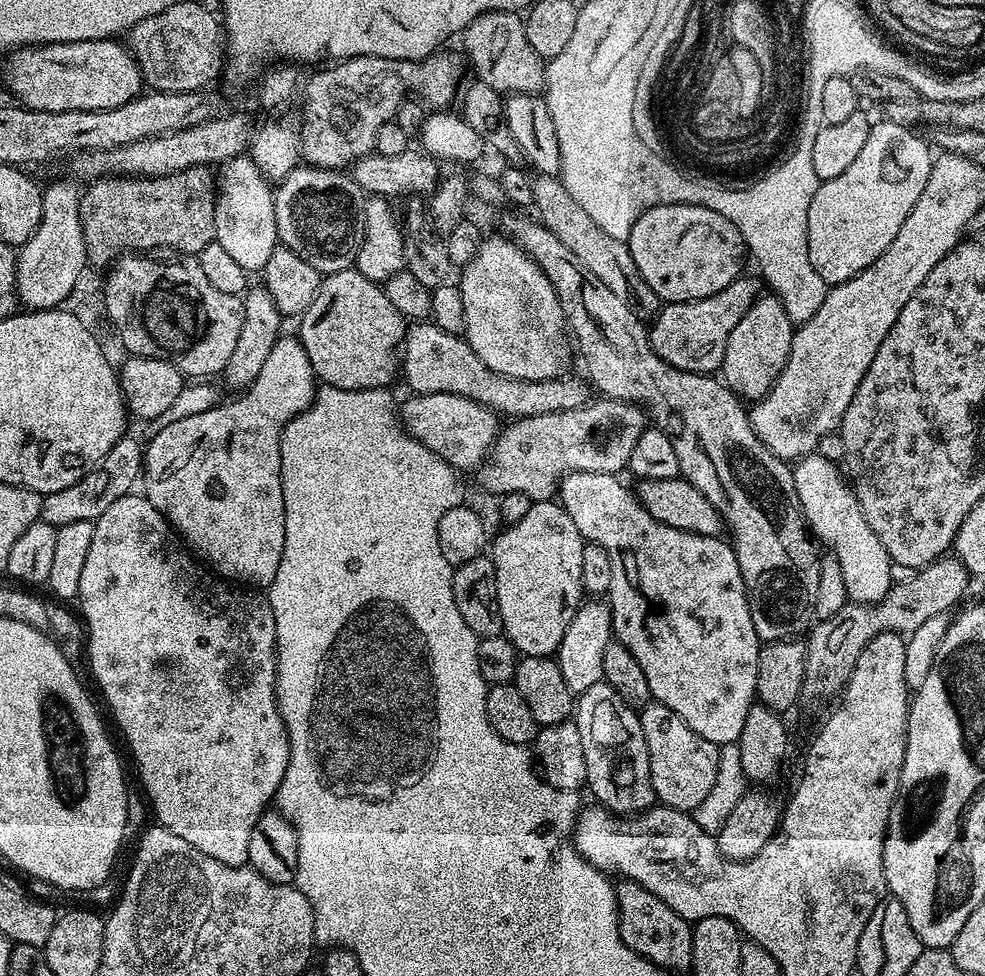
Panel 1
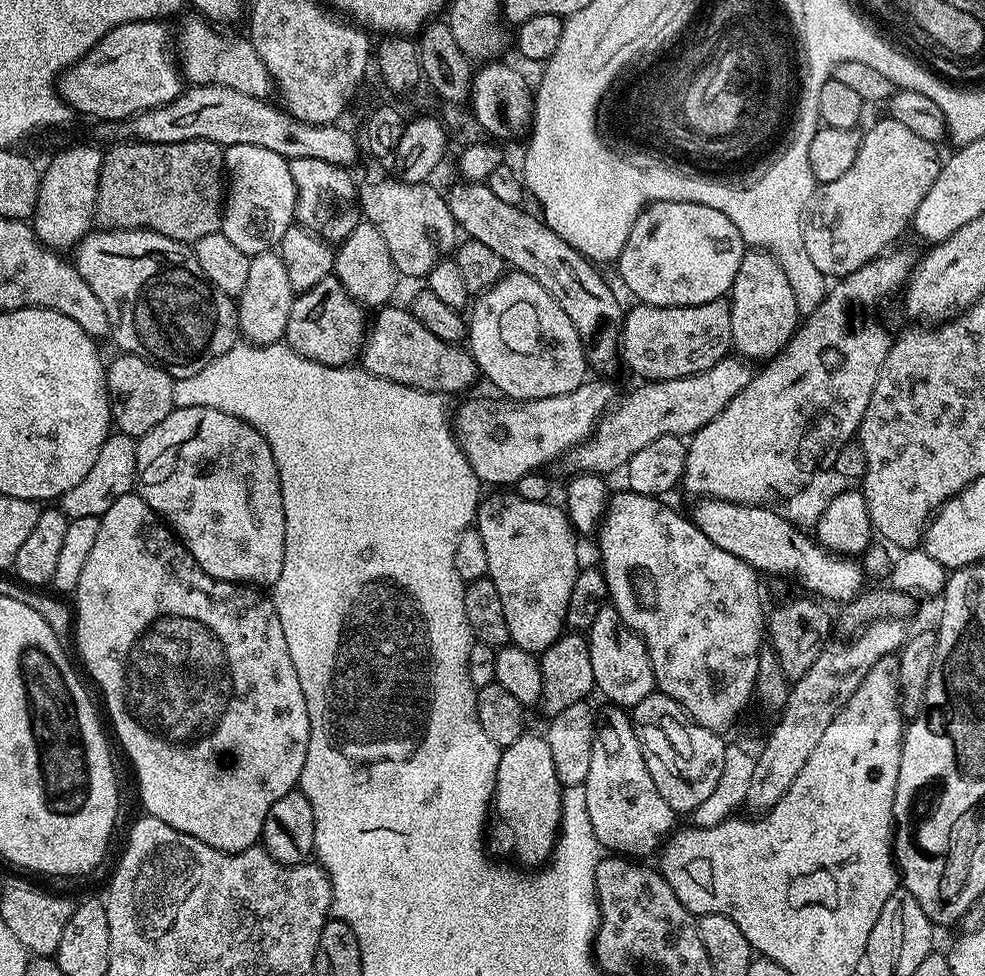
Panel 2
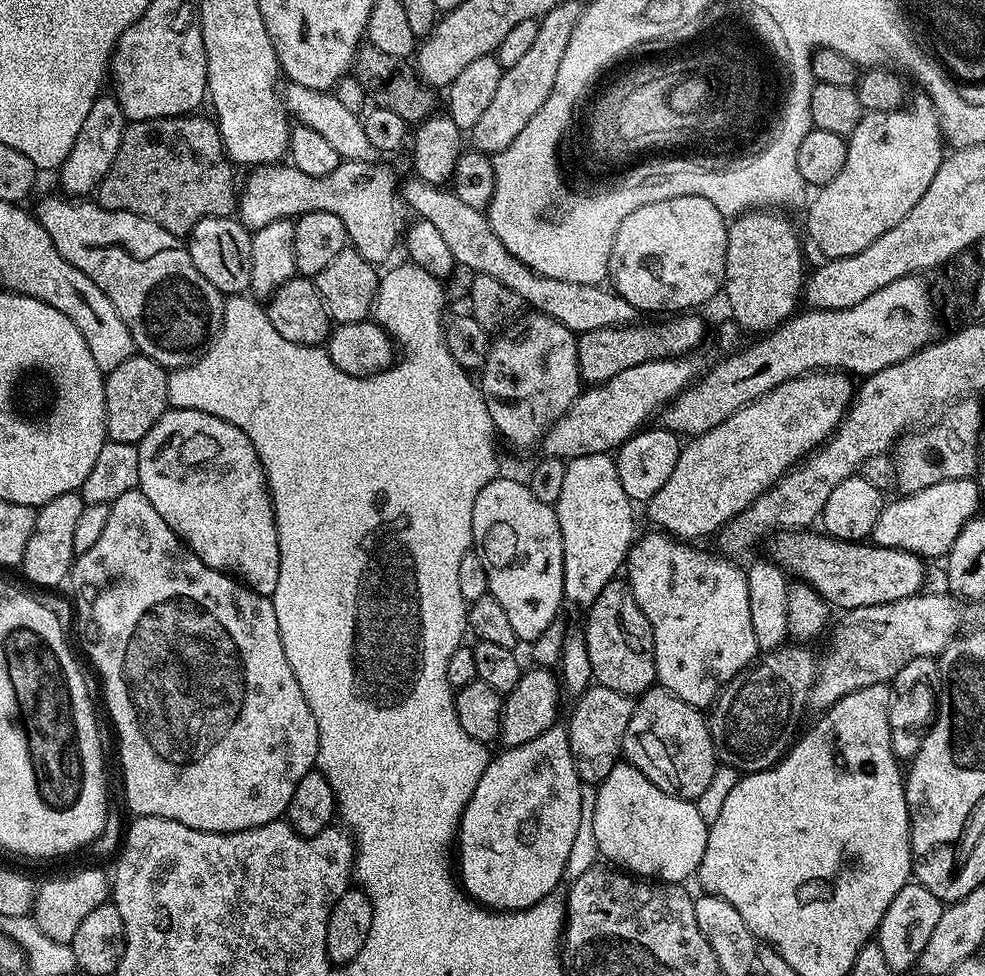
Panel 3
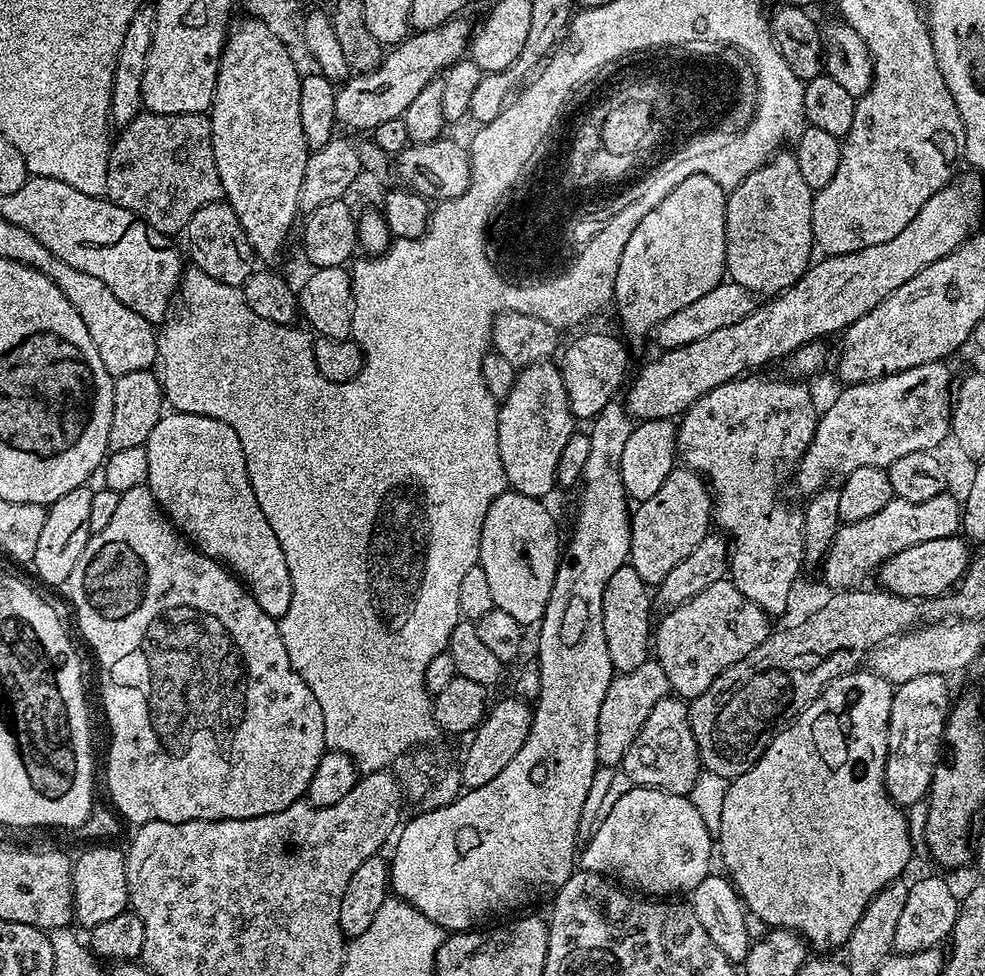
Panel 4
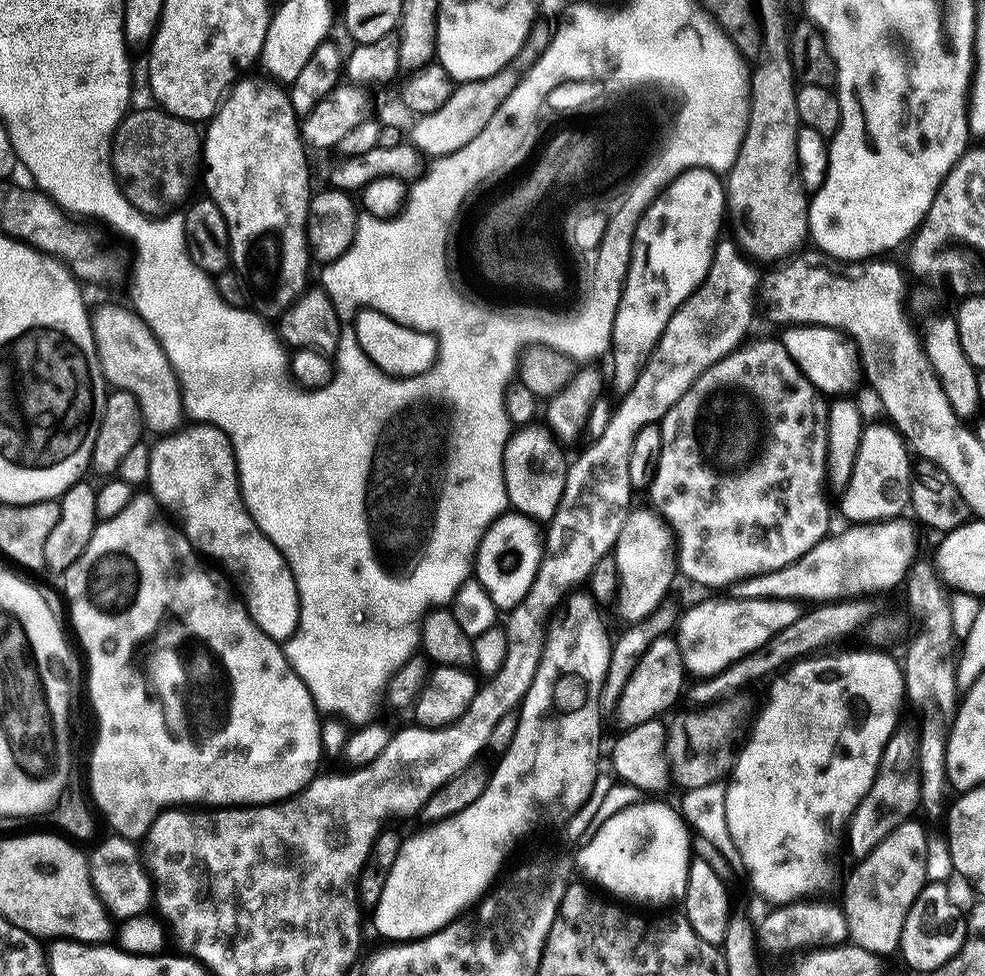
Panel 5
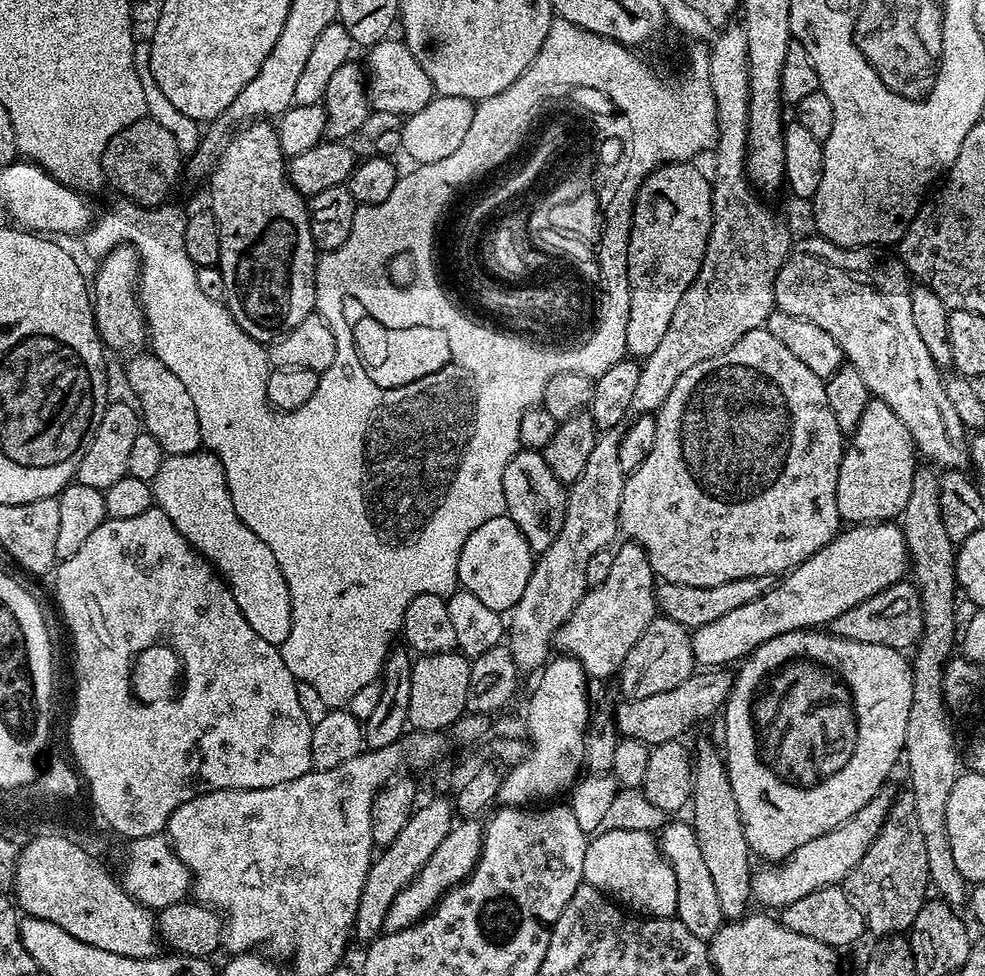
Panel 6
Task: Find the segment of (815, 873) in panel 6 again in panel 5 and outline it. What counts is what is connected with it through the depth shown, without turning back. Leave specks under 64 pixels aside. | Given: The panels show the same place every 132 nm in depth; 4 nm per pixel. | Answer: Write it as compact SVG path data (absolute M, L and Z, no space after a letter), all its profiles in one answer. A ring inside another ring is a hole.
M897 727L884 747L884 753L880 759L880 765L876 771L874 782L870 790L856 808L846 829L846 842L852 846L852 852L856 858L869 856L898 826L913 819L917 815L920 803L920 736L912 728Z

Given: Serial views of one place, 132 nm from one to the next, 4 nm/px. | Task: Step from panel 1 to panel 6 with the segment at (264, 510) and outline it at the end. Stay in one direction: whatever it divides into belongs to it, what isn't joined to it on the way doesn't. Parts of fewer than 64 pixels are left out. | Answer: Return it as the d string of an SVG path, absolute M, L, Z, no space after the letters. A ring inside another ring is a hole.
M207 450L168 456L150 483L155 507L168 515L173 526L216 569L232 591L234 602L238 602L242 618L250 622L250 630L266 642L284 644L292 625L286 578L282 578L278 558L274 558L270 546L238 518L219 458Z

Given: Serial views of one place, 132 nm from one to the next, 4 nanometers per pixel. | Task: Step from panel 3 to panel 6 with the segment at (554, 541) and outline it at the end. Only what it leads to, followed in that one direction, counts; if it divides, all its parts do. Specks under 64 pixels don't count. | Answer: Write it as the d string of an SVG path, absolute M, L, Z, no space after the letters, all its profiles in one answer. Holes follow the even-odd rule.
M506 514L498 518L490 518L490 522L482 522L470 538L466 538L466 546L462 546L462 554L458 558L458 574L456 579L463 591L474 594L490 610L504 614L507 613L522 598L522 590L526 590L526 582L530 582L530 574L534 563L534 553L526 542L522 530Z

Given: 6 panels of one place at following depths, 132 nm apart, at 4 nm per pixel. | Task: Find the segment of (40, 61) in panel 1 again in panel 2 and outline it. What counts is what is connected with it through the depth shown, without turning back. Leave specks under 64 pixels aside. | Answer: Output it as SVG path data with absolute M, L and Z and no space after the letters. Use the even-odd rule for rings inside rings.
M135 20L126 22L110 34L106 34L84 55L77 64L70 65L61 72L58 81L60 96L68 103L73 113L85 112L88 116L97 116L100 120L123 122L140 112L169 104L182 91L182 73L174 59L170 47L170 32L166 23L157 20Z

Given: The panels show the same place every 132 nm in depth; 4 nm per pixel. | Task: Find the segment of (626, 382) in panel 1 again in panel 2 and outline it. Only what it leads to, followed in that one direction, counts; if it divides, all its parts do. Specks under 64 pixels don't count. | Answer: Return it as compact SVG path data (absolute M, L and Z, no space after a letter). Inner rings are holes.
M459 182L446 192L446 202L457 229L465 237L482 242L504 260L509 269L526 274L562 306L566 318L574 322L578 338L582 338L589 369L596 374L608 374L618 368L620 326L624 312L616 301L610 285L604 281L599 267L585 259L558 234L554 234L541 219L523 212L521 205L511 205L496 198L487 183Z

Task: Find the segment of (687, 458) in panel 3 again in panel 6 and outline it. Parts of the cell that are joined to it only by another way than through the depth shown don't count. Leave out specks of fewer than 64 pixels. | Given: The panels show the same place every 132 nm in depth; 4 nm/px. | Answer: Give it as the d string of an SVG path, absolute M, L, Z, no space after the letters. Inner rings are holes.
M624 542L621 548L615 549L614 566L610 566L610 574L606 574L606 582L593 584L585 592L578 606L570 614L570 618L556 631L555 647L567 654L583 666L589 677L604 680L607 676L615 677L624 667L624 659L630 654L634 642L642 638L642 634L657 619L656 584L654 573L648 556L638 544Z

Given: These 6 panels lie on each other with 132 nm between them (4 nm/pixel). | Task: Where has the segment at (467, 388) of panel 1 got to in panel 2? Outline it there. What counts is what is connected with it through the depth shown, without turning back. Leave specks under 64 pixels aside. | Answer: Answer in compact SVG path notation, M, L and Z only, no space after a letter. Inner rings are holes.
M383 305L375 313L373 322L371 319L360 355L365 372L400 385L447 396L466 391L478 380L478 369L467 347L444 342L414 318L407 307L394 305Z

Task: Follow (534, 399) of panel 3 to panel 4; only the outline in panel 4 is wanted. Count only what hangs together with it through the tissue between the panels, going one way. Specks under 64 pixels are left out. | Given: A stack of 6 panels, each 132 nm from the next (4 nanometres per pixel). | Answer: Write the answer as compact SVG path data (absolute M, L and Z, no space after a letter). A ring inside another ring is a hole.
M536 363L515 373L513 386L496 413L498 454L502 458L502 470L511 491L544 498L548 491L556 488L556 467L566 442L574 435L572 424L574 425L574 417L568 409L568 400L564 397L564 383L560 380L560 369L555 363Z

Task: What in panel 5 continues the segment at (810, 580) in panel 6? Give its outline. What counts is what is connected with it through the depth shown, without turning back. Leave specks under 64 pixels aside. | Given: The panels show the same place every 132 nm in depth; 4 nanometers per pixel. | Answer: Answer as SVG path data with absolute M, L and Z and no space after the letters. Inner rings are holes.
M704 600L685 611L678 621L674 639L680 646L685 669L696 678L717 676L746 654L758 650L774 634L786 630L801 613L795 600Z

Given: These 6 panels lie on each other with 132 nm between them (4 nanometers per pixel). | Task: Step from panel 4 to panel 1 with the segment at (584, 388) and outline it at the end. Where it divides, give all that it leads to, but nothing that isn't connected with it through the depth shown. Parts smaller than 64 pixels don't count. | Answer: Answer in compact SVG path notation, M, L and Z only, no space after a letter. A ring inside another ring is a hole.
M741 274L734 282L730 282L730 286L706 298L665 303L648 328L648 340L652 343L658 358L662 358L662 362L678 370L705 374L719 373L720 363L724 361L726 354L726 342L730 338L730 330L734 330L734 326L742 322L746 310L750 310L757 296L761 295L761 281L753 276Z

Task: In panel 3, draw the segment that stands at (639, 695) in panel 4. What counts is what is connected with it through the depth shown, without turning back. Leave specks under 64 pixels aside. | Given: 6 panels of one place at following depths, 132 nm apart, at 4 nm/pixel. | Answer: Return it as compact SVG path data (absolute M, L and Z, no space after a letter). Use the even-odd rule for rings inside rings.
M598 683L585 688L575 700L576 705L566 721L570 754L574 758L574 766L581 781L599 786L621 759L624 735L626 726L630 726L634 700L631 696L618 694L618 690L606 690L606 686Z

